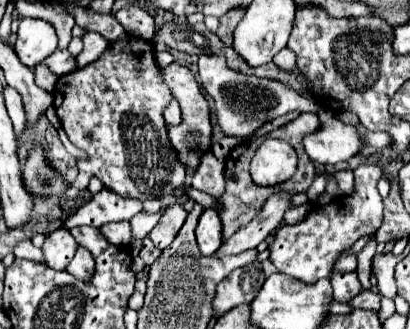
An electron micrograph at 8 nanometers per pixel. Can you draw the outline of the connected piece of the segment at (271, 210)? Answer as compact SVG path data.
M286 192L272 194L270 200L266 200L264 208L258 212L258 216L254 216L250 224L246 224L234 236L222 242L222 246L214 252L214 256L224 258L224 256L232 256L232 254L240 254L244 250L256 248L260 242L266 240L268 234L276 230L276 226L282 224L282 216L290 208L290 200L292 196Z

